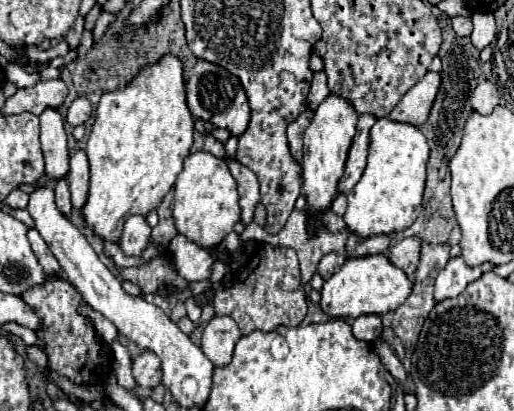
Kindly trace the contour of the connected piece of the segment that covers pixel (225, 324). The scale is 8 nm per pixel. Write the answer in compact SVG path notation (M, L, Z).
M212 316L204 328L200 348L214 366L224 366L232 360L232 352L240 336L238 324L230 316Z

